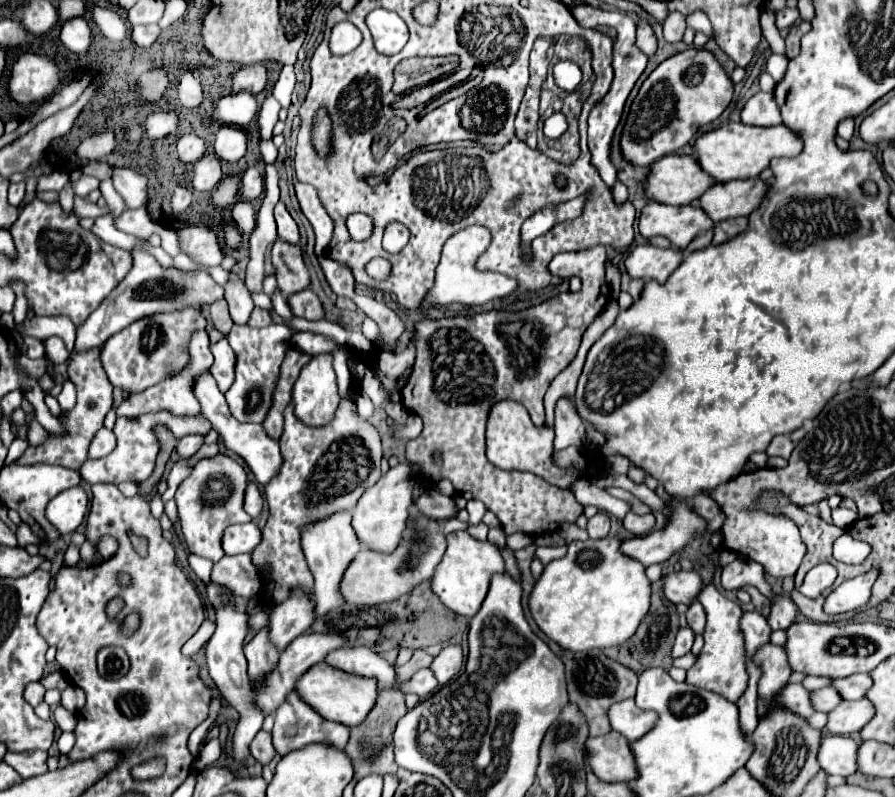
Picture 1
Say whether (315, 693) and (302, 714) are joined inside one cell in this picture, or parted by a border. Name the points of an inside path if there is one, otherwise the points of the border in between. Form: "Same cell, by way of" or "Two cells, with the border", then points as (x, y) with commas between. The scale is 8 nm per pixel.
Two cells, with the border (294, 691), (297, 691), (301, 700), (315, 710), (317, 714), (325, 718), (325, 720), (338, 722), (350, 727)

